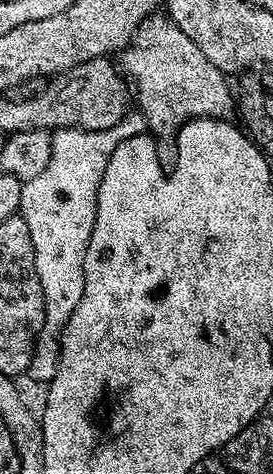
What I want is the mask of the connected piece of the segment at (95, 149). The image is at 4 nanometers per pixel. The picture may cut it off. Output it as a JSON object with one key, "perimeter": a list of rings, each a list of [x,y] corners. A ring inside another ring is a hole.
{"perimeter":[[[138,110],[124,116],[117,126],[105,130],[54,129],[49,166],[45,166],[37,178],[23,181],[18,215],[23,217],[25,226],[29,226],[29,238],[33,238],[37,278],[41,278],[45,298],[43,329],[35,337],[29,369],[29,376],[35,380],[49,382],[57,374],[59,337],[63,334],[65,322],[69,322],[69,314],[77,310],[81,294],[85,294],[85,250],[97,218],[97,194],[105,166],[109,166],[109,158],[122,140],[142,136],[147,131],[147,119]]]}

